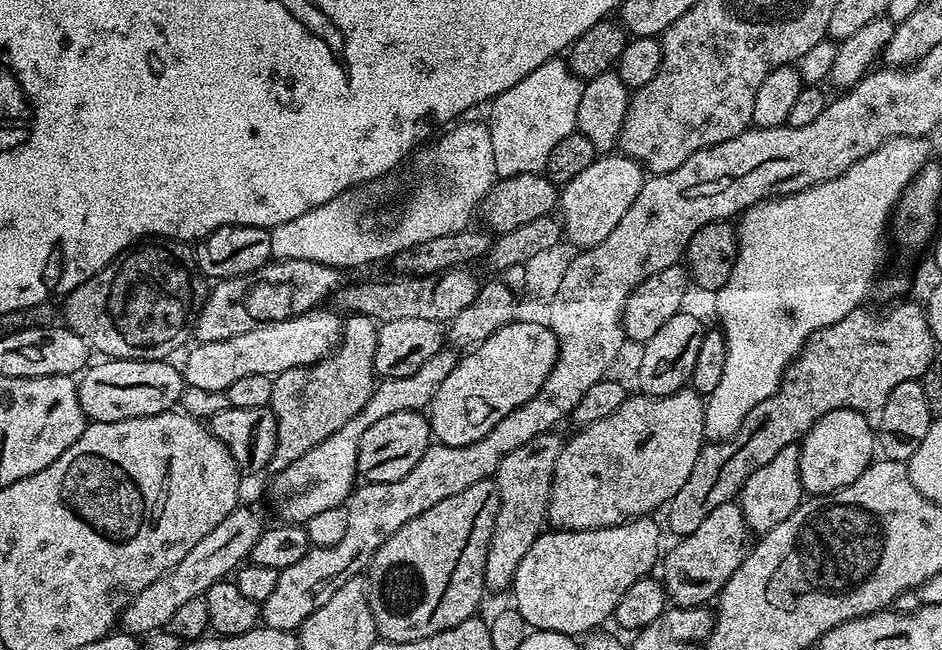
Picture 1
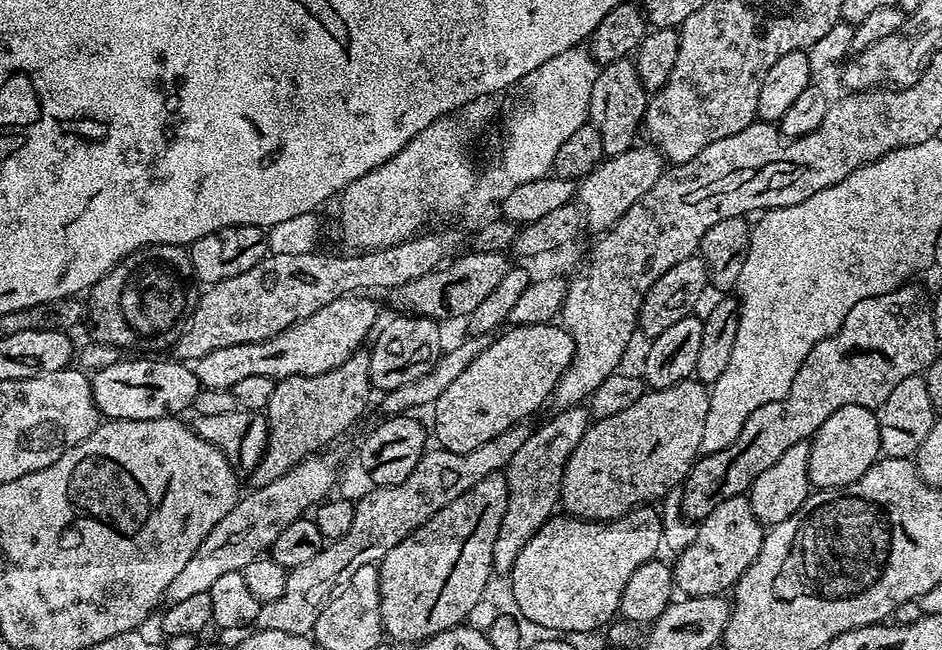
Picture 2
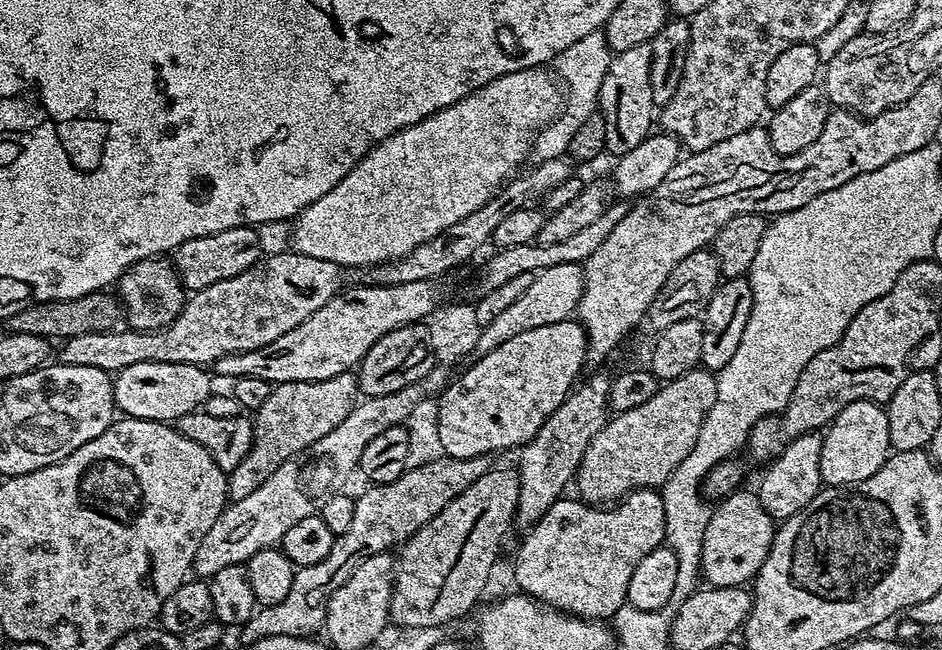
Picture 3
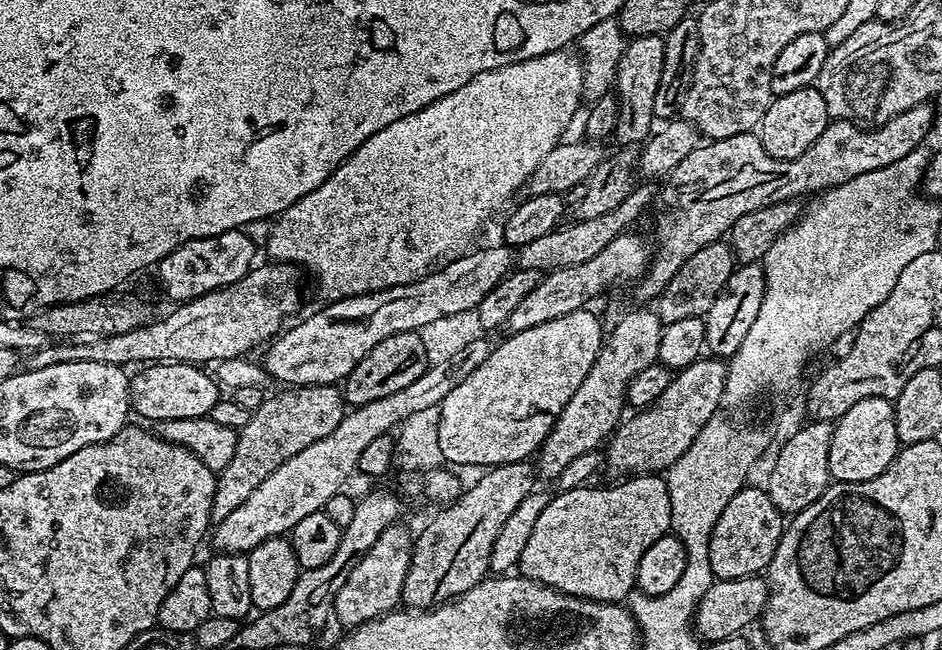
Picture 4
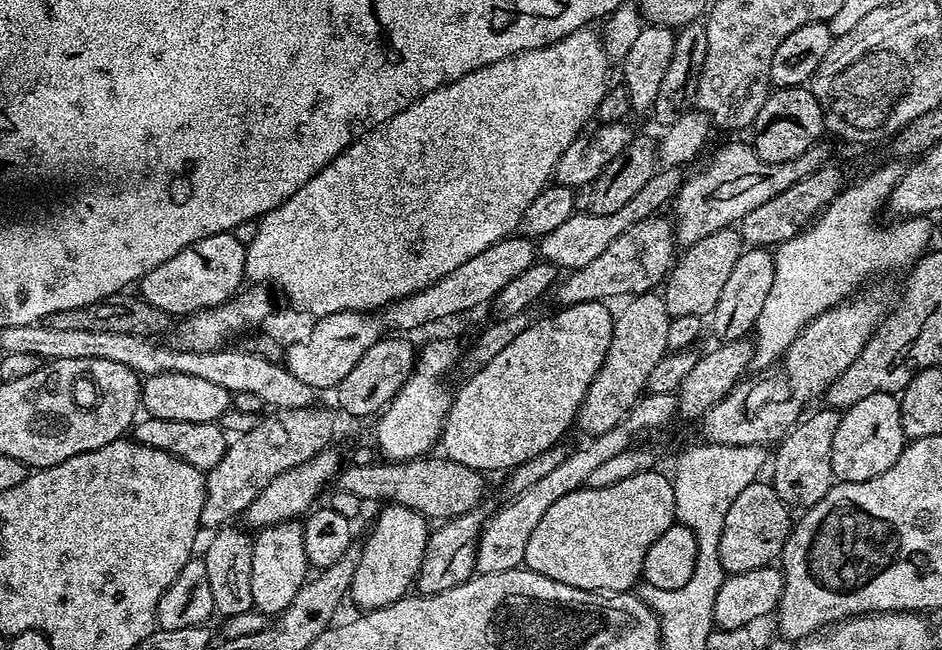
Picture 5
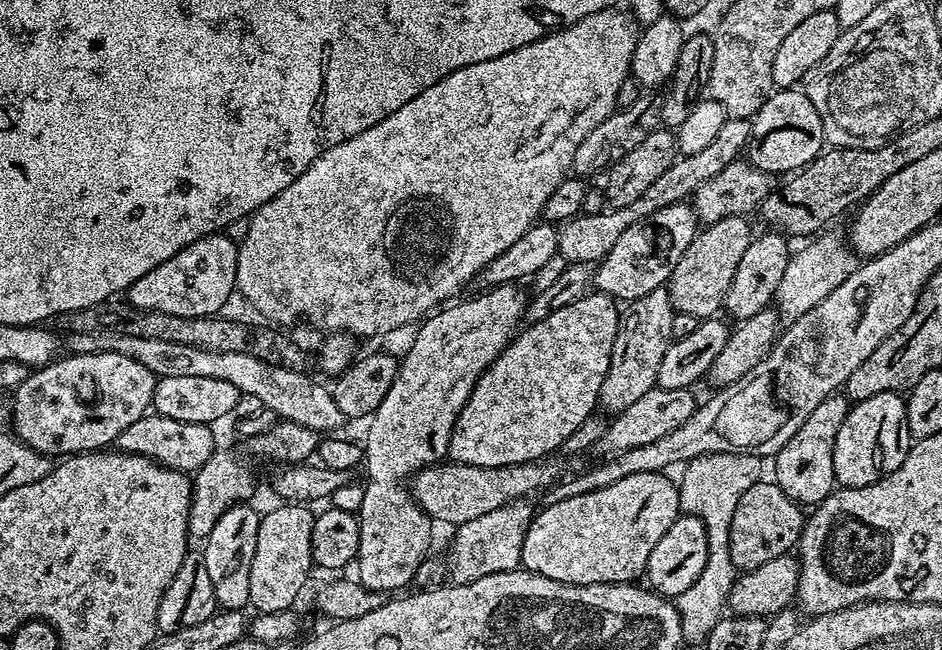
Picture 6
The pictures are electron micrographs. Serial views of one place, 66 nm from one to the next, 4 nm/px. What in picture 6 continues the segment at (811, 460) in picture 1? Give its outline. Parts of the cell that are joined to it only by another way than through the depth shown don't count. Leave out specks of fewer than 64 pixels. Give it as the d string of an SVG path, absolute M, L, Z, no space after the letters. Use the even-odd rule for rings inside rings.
M883 392L874 394L874 398L855 401L846 414L846 422L842 422L842 430L838 430L838 438L834 442L834 474L836 483L841 488L861 488L878 482L881 476L888 476L906 458L910 447L910 437L906 426L906 400L899 392Z

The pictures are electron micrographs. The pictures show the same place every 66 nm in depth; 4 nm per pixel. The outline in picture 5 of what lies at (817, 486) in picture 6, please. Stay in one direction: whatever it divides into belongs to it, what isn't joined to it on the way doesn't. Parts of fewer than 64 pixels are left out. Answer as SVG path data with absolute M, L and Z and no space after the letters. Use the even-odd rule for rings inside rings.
M827 406L821 408L821 412L816 412L813 416L805 415L799 423L789 428L783 440L774 448L774 459L770 464L770 483L778 498L782 498L782 502L792 510L812 508L819 500L826 498L834 483L832 447L834 430L838 430L841 413Z

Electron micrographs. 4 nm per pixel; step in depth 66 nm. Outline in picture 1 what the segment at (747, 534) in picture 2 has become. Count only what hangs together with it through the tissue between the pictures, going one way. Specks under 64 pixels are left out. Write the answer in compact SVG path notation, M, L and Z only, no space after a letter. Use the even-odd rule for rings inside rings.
M739 503L723 504L698 525L694 534L679 537L662 560L662 583L665 597L678 608L708 606L720 595L722 586L730 582L734 570L748 556L750 533Z

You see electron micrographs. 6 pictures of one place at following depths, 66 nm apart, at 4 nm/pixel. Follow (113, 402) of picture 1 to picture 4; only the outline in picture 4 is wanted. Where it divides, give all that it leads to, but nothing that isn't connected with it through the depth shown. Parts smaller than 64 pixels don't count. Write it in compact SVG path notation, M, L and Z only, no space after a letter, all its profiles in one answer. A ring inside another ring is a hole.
M153 362L141 367L137 376L131 377L128 385L130 397L130 408L133 413L145 416L149 422L157 420L169 420L170 418L198 418L209 415L209 412L216 403L222 399L222 389L211 375L208 376L203 367L194 364L170 364L167 362Z

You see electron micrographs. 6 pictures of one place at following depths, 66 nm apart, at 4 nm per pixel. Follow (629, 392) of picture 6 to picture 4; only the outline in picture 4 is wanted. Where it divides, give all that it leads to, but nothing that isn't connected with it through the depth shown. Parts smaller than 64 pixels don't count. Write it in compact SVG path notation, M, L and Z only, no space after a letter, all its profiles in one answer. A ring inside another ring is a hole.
M636 308L633 312L626 313L613 328L607 329L604 343L600 345L598 358L594 358L594 366L590 366L590 374L586 374L586 378L582 378L582 386L578 386L578 390L574 390L574 398L570 398L570 402L566 402L566 410L562 410L562 414L558 414L550 434L541 442L539 452L535 453L534 464L539 475L541 472L542 475L549 476L549 478L559 476L563 468L570 466L570 462L574 462L574 458L587 452L597 451L616 431L617 424L621 423L626 412L628 383L642 370L646 370L646 366L659 361L658 346L662 342L663 333L659 316L655 311L648 309L647 312L644 308Z

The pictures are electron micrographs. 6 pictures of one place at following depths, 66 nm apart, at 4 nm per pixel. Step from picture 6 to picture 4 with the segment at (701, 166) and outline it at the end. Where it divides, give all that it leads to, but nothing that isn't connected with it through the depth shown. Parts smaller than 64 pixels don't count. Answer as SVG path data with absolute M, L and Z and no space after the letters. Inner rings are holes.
M640 183L633 187L630 194L626 194L626 199L615 210L601 214L598 218L576 220L571 222L572 224L565 223L563 226L554 229L550 234L542 234L542 238L538 238L534 242L526 242L526 246L522 246L518 250L519 267L526 270L538 270L542 274L547 274L555 268L579 266L581 262L594 258L594 254L602 254L602 250L606 250L606 246L610 246L610 242L614 242L614 238L618 238L622 232L629 231L633 227L632 223L647 208L649 211L654 200L654 191L652 192L651 186L648 185L651 183Z

